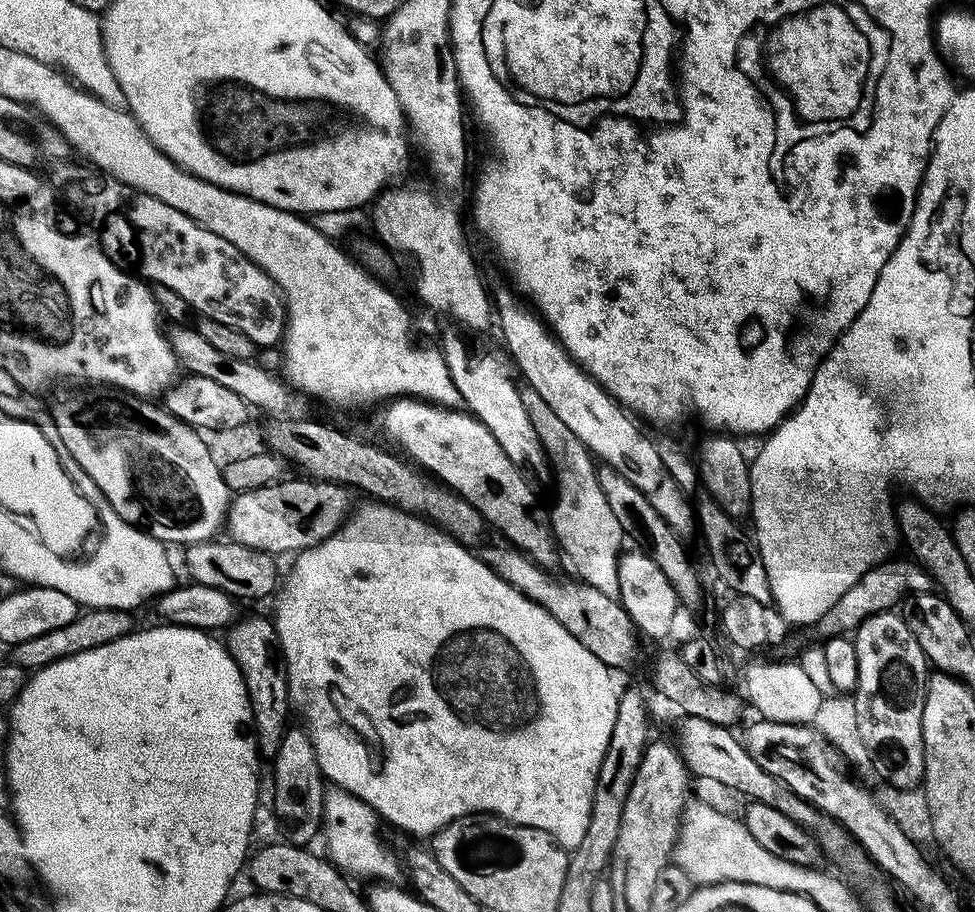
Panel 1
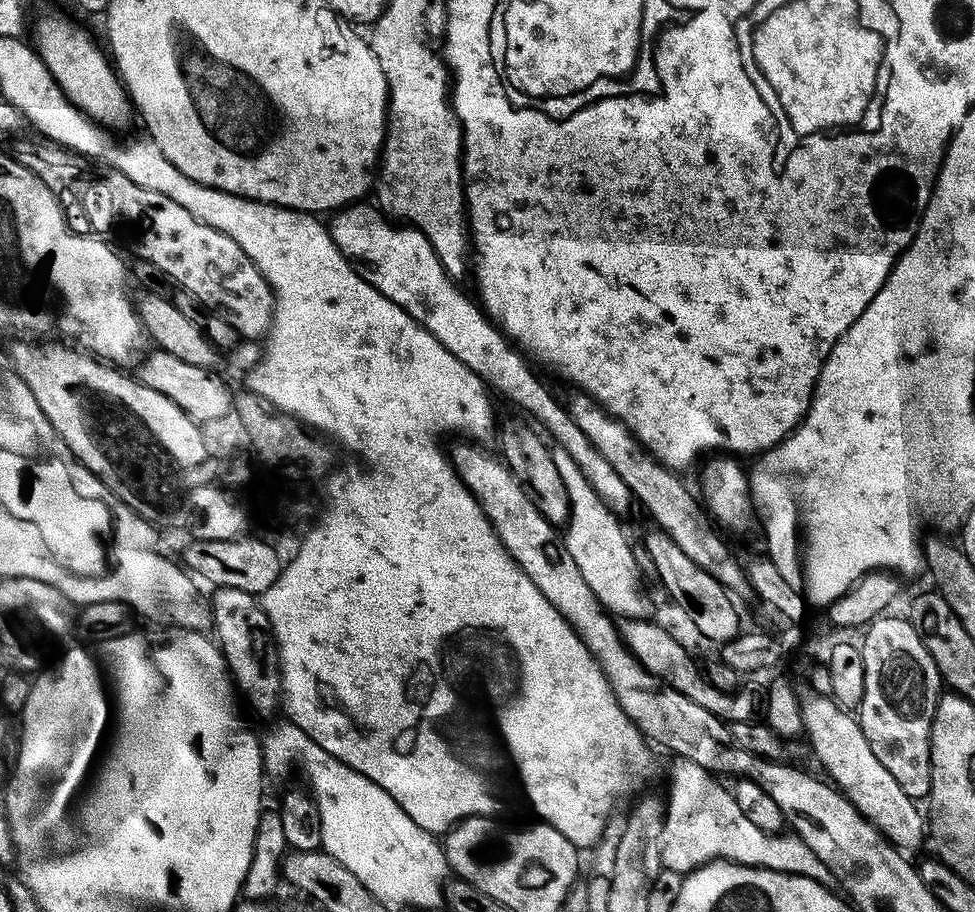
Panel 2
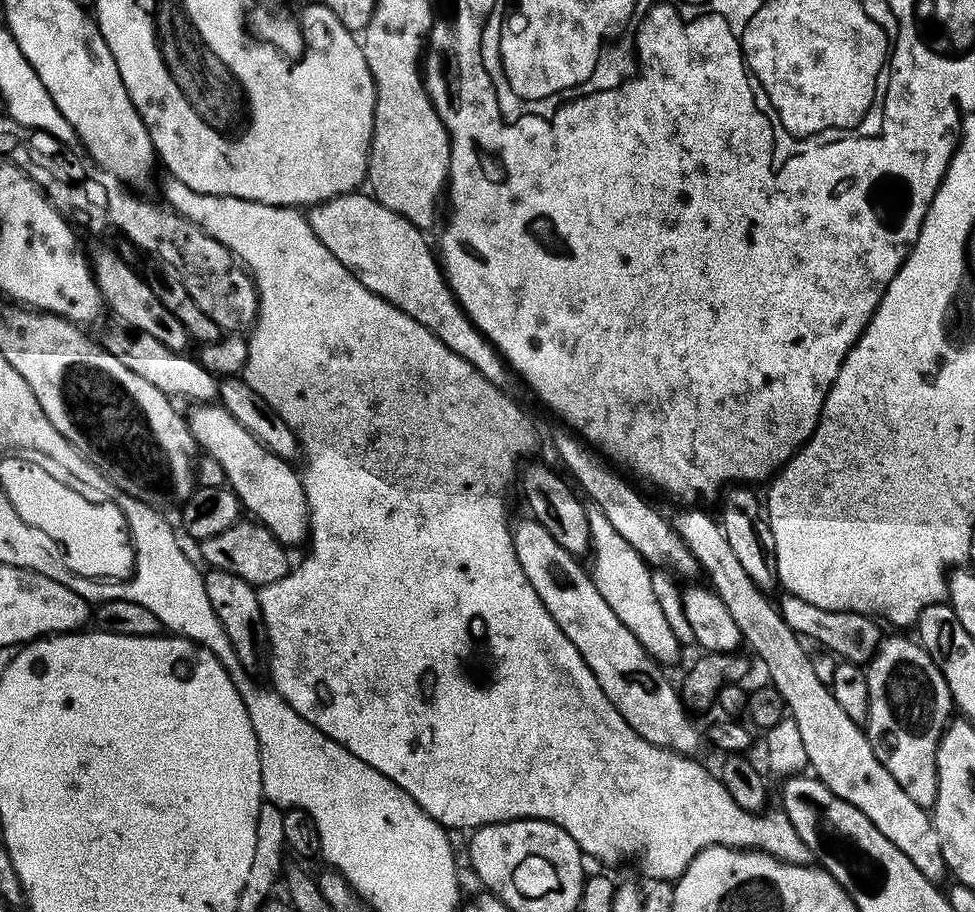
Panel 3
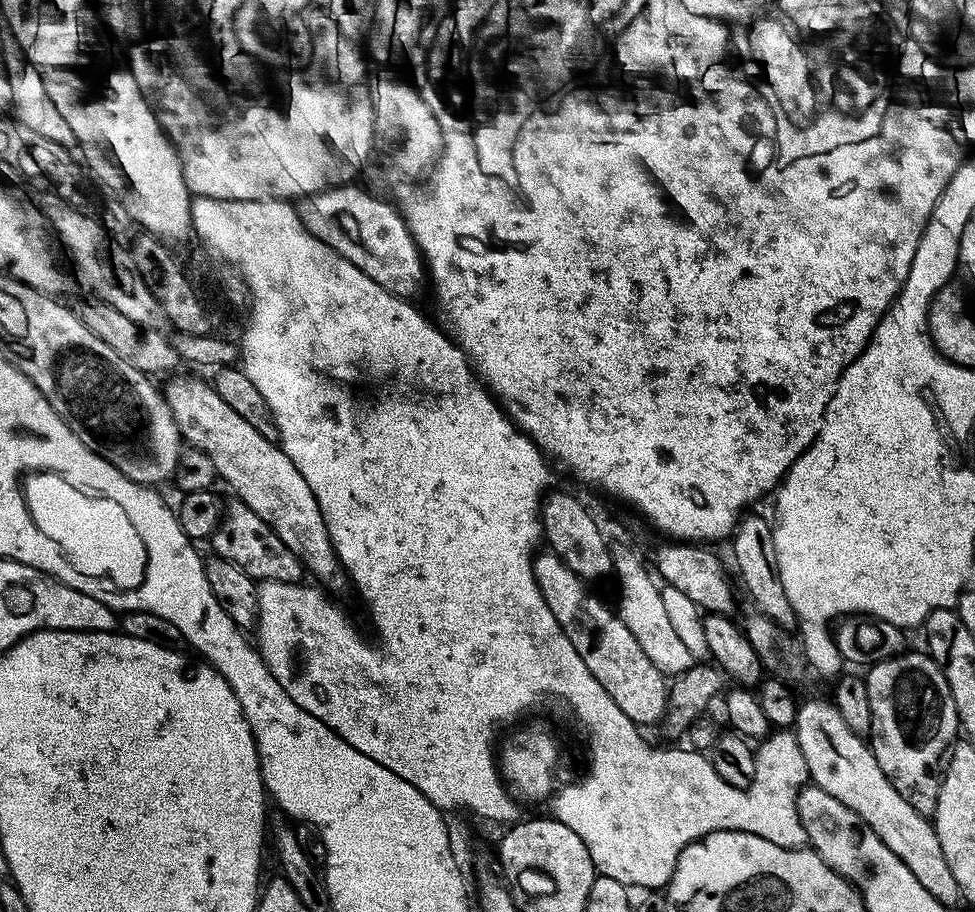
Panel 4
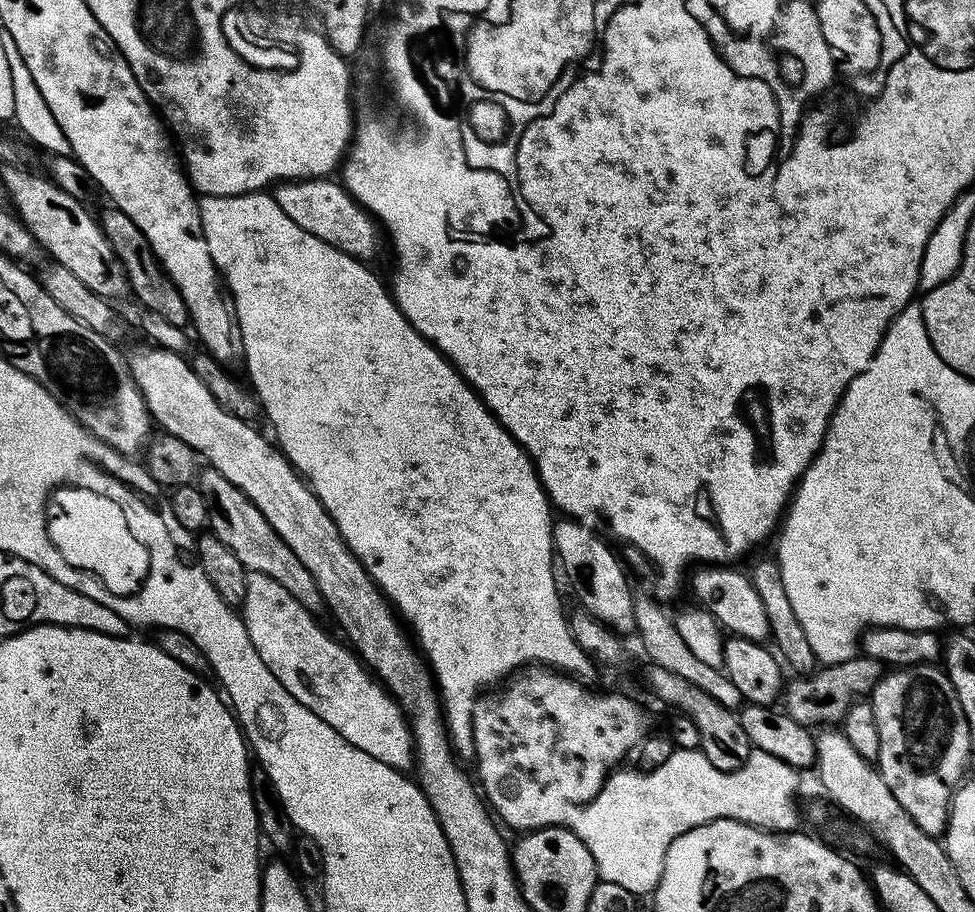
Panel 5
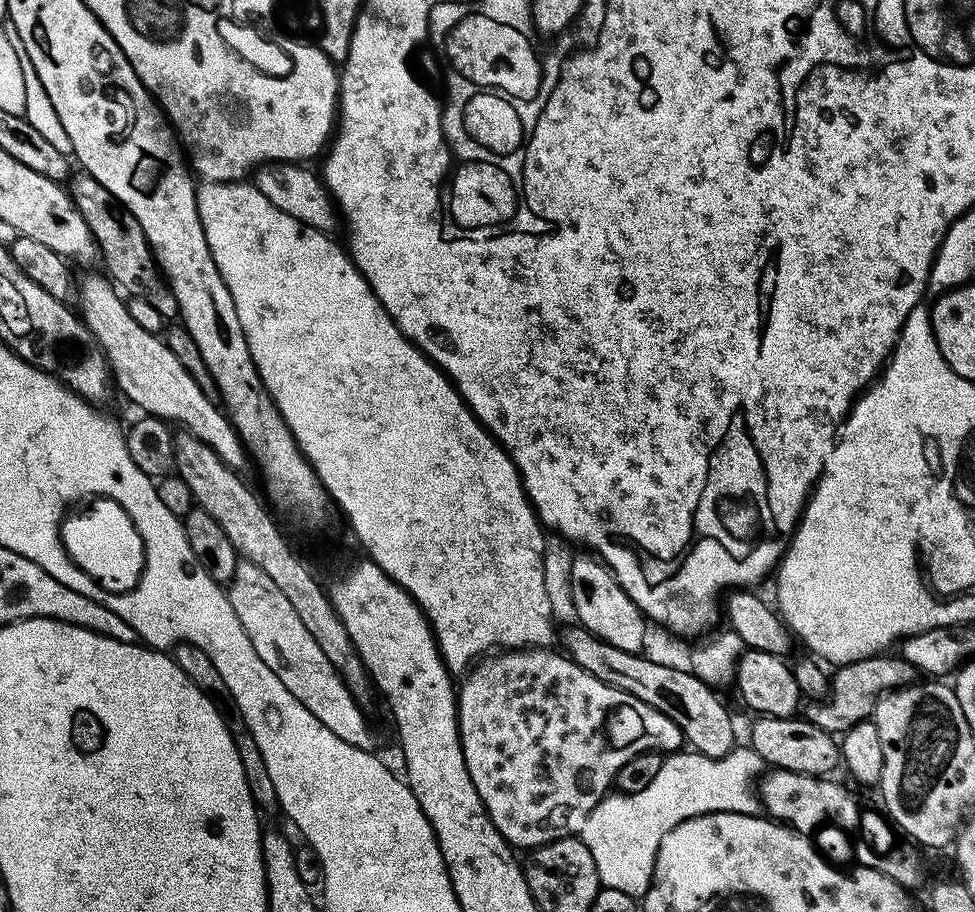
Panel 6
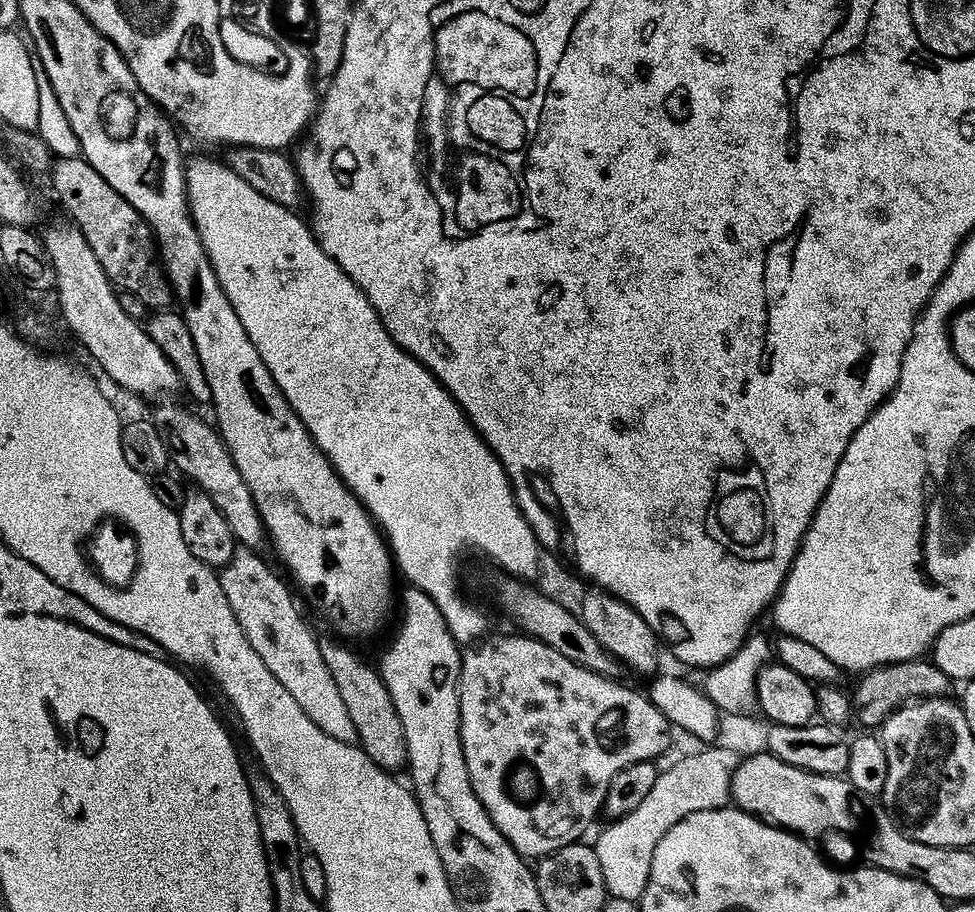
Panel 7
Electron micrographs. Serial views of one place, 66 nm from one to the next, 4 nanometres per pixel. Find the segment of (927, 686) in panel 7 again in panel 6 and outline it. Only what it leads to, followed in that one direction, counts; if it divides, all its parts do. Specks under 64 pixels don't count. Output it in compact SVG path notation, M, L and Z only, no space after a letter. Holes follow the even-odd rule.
M877 654L839 665L831 673L831 688L828 696L825 700L817 700L807 705L809 708L806 719L822 730L843 734L858 726L858 722L869 719L875 713L876 701L885 692L903 688L904 685L913 683L917 676L916 668L910 666L910 662L903 660L899 654Z

